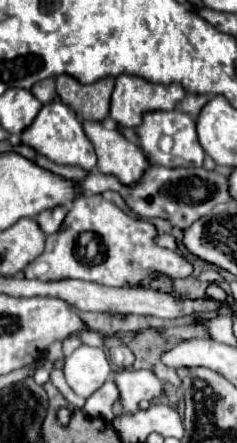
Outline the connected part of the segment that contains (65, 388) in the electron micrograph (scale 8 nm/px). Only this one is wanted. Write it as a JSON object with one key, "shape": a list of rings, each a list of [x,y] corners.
{"shape":[[[53,367],[53,369],[51,369],[51,383],[61,391],[61,395],[63,395],[71,405],[81,407],[81,405],[85,403],[85,399],[83,399],[83,397],[77,397],[77,395],[69,389],[69,385],[65,383],[65,377],[63,377],[63,371],[61,371],[61,369],[57,369],[57,367]]]}

